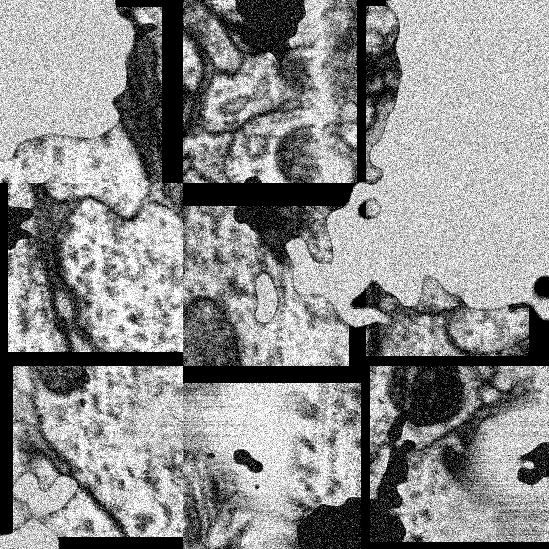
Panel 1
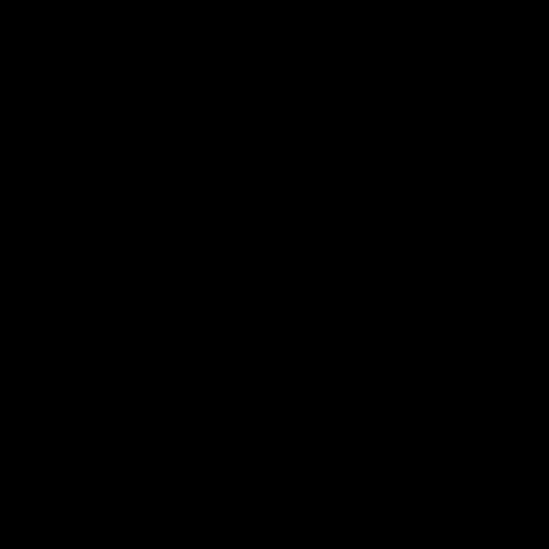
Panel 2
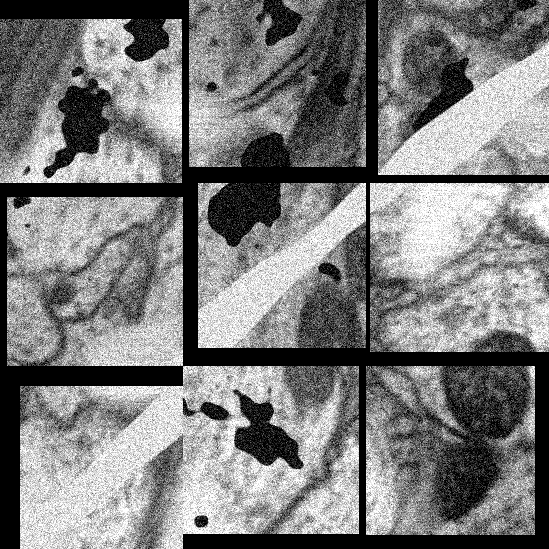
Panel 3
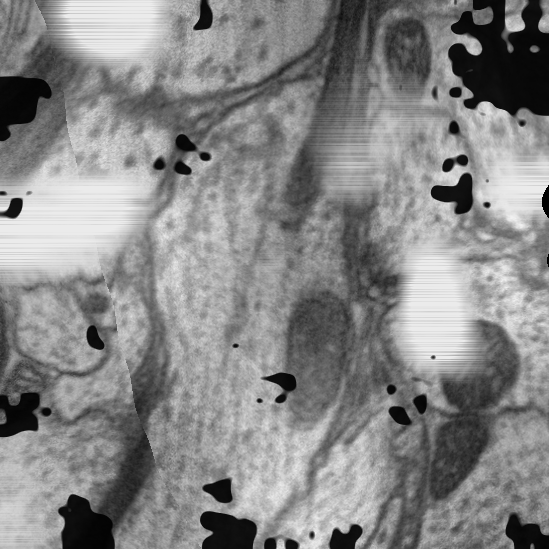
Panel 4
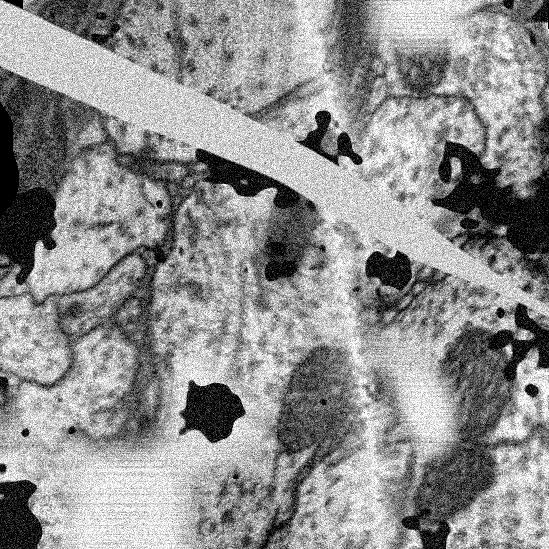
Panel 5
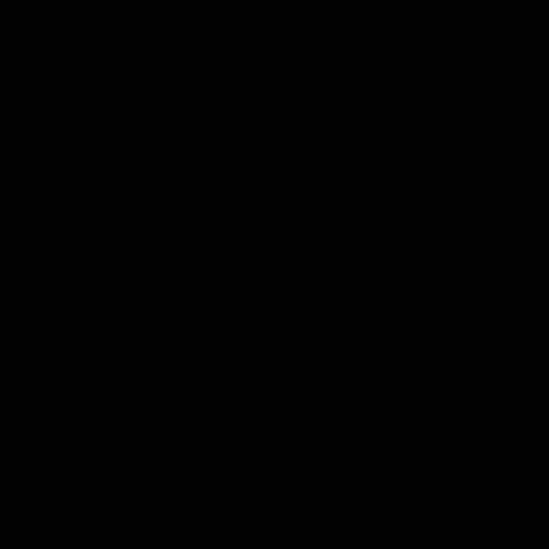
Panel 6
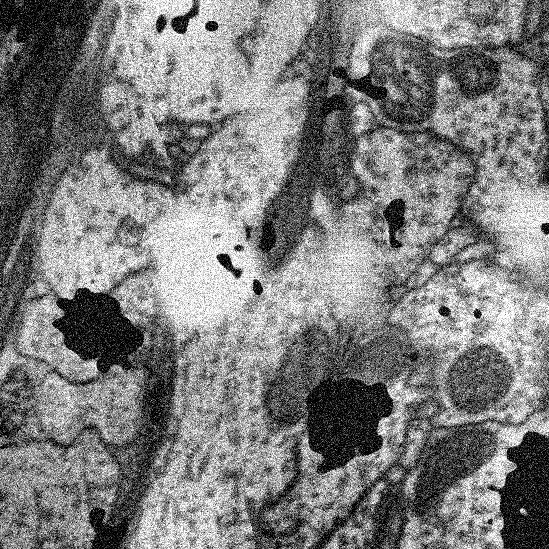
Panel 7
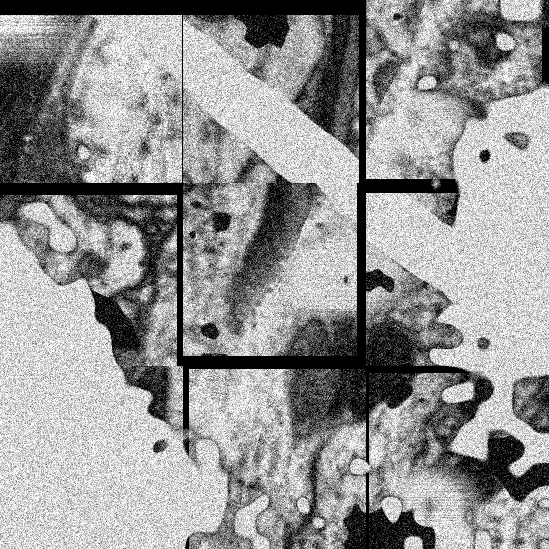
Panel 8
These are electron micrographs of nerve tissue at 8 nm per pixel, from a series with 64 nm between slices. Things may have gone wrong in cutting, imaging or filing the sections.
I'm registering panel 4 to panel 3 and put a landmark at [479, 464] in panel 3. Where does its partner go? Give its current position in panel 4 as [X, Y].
[468, 436]

